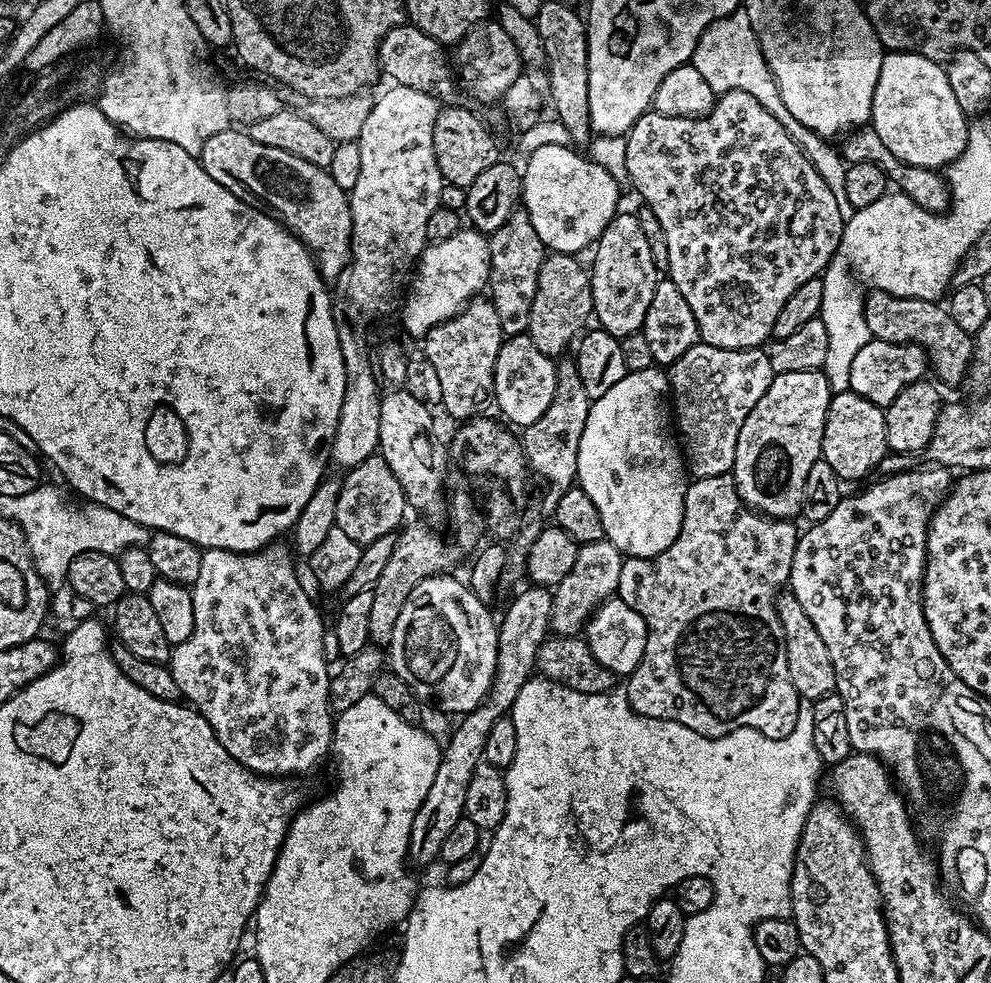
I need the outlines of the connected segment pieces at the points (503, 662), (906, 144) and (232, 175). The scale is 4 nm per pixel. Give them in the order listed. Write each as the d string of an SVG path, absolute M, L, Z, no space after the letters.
M527 586L508 604L504 617L499 617L496 633L498 634L498 662L494 670L494 678L490 690L484 695L484 701L473 712L465 712L459 717L460 725L452 732L448 744L443 745L440 761L436 763L434 783L430 785L430 794L422 798L422 806L418 806L418 814L414 814L414 822L410 830L408 855L420 864L437 863L442 841L450 829L465 815L466 789L470 786L470 778L474 778L474 770L482 763L486 750L486 737L498 718L509 715L514 706L514 698L518 698L518 690L531 680L536 668L536 655L544 641L550 635L552 627L552 593L551 588Z
M885 51L870 127L903 163L944 170L966 150L970 120L954 96L943 63L913 52Z
M232 126L222 134L214 134L214 138L210 138L206 146L202 146L198 159L206 174L210 174L210 178L214 178L218 186L226 186L230 194L240 197L253 208L267 212L288 231L293 232L312 253L316 268L325 281L332 282L339 277L352 254L352 211L348 205L349 193L341 190L326 168L314 166L314 162L306 162L306 158L294 158L294 154L277 150L275 146L262 146L262 142L254 142L247 131L237 130Z

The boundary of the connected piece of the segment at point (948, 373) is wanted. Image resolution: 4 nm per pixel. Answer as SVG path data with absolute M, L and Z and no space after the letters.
M872 290L864 297L864 317L872 339L895 344L916 344L923 348L928 354L931 371L934 376L936 372L935 379L941 385L956 384L959 380L961 383L967 377L974 336L954 322L943 303Z

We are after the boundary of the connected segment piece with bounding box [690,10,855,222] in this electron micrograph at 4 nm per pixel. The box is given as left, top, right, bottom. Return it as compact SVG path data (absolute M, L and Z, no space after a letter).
M737 10L731 12L726 18L718 18L714 21L699 39L690 62L698 70L698 74L701 74L702 78L706 78L706 82L710 82L713 93L723 94L740 90L758 98L758 102L762 102L762 106L766 106L766 110L770 110L770 114L774 114L774 118L778 118L778 122L782 122L782 126L786 126L787 132L794 137L800 148L803 149L805 156L818 170L819 176L830 188L842 220L846 222L853 217L855 208L847 201L846 195L845 170L847 165L842 159L841 153L835 147L833 149L827 139L814 134L809 127L802 126L794 118L794 114L791 114L790 110L786 110L776 85L776 79L773 78L772 71L769 70L766 58L762 54L758 34L754 34L754 26L744 11Z

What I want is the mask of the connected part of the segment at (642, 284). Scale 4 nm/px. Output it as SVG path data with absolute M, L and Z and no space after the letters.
M620 210L613 217L611 222L601 232L599 240L594 244L596 257L590 263L590 275L592 278L592 310L594 320L597 320L599 327L610 335L621 338L641 331L646 322L646 310L650 310L650 302L654 299L654 290L658 273L654 266L654 257L650 255L650 246L646 243L646 237L642 226L638 222L636 212Z

